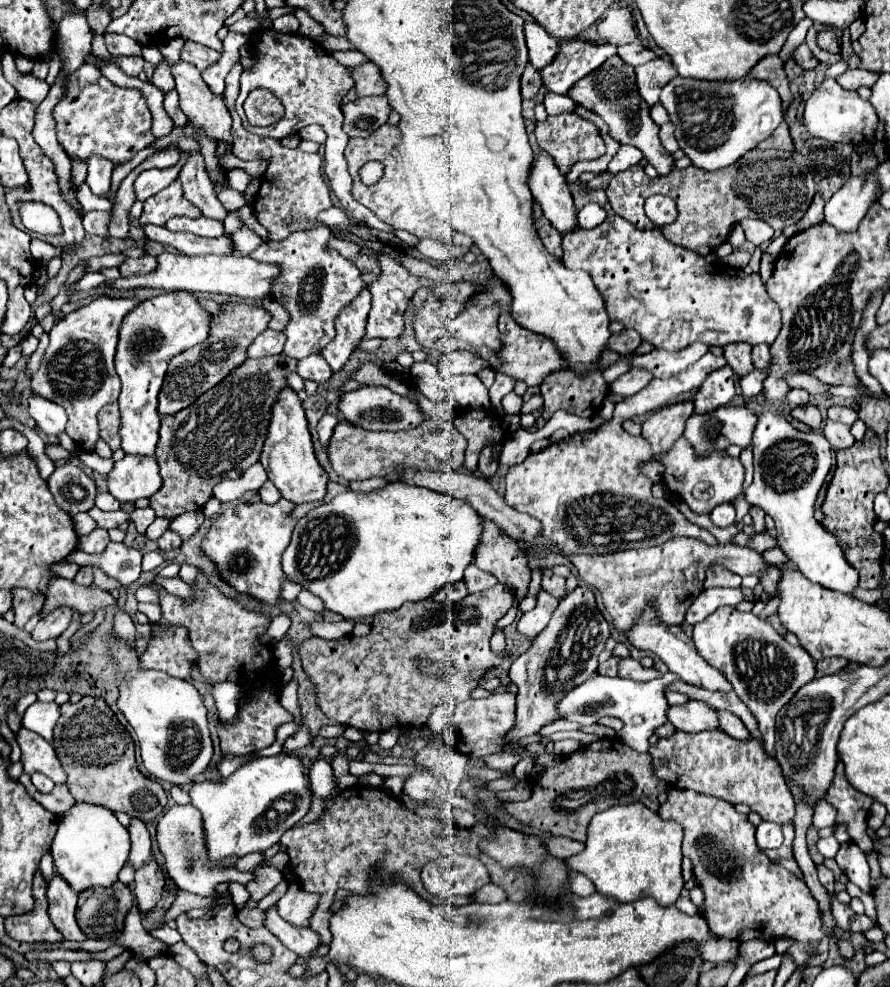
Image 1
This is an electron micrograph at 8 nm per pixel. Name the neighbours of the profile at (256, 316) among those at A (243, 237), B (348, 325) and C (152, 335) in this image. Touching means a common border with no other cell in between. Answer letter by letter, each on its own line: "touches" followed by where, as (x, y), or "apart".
A: apart
B: apart
C: touches (176, 355)

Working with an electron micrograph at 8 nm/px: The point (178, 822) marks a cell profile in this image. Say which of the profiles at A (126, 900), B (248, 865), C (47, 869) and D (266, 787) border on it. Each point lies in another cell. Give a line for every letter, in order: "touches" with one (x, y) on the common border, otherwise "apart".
A: apart
B: touches (242, 871)
C: apart
D: touches (209, 867)

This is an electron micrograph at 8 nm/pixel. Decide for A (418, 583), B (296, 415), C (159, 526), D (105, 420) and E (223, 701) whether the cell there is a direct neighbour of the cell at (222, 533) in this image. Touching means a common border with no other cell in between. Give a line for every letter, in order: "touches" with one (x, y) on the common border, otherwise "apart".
A: touches (284, 550)
B: touches (288, 499)
C: apart
D: apart
E: apart

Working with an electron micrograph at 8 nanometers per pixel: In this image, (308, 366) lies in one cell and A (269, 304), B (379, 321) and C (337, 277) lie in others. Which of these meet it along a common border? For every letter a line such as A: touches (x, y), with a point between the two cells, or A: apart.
A: apart
B: apart
C: touches (309, 355)

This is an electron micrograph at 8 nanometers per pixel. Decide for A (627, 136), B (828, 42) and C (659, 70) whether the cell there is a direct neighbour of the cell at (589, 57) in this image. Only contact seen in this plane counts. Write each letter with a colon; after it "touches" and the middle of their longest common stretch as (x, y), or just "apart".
A: touches (591, 71)
B: apart
C: apart

